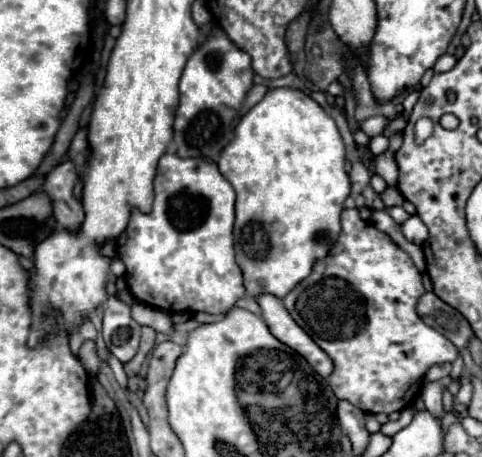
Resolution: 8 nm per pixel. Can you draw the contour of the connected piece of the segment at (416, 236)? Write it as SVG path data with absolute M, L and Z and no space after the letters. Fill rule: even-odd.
M412 215L408 221L404 221L400 225L404 237L410 241L410 243L416 243L416 245L422 245L426 239L428 239L428 229L424 227L424 223L420 221L418 215Z

